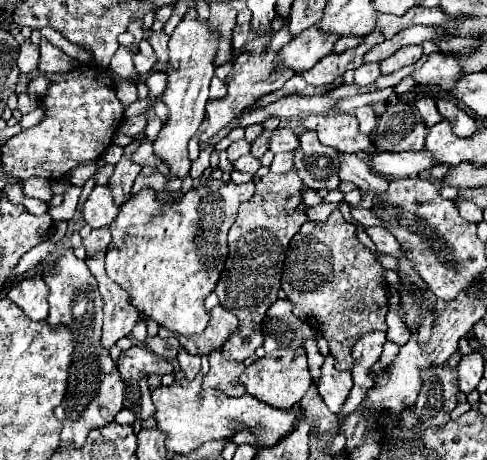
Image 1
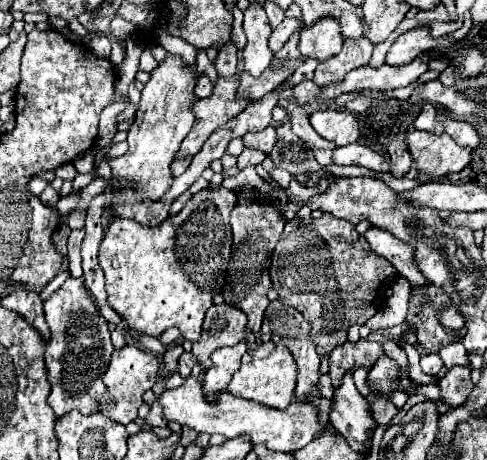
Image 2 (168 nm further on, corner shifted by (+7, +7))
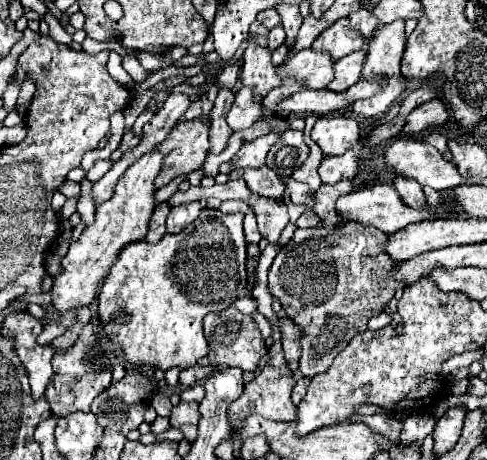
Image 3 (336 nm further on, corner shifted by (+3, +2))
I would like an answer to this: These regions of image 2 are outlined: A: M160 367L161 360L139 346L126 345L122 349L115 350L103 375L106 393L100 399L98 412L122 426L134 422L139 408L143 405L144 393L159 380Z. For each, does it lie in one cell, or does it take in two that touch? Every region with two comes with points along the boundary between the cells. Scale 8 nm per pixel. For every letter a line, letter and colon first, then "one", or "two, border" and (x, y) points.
A: one

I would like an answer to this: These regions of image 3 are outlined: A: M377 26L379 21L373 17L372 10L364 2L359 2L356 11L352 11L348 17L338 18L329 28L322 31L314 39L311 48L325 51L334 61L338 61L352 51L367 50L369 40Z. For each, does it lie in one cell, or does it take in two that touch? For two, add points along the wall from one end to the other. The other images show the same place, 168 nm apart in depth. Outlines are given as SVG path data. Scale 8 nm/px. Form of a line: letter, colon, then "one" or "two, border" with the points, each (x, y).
A: two, border (347, 17), (349, 24), (363, 38), (363, 48)

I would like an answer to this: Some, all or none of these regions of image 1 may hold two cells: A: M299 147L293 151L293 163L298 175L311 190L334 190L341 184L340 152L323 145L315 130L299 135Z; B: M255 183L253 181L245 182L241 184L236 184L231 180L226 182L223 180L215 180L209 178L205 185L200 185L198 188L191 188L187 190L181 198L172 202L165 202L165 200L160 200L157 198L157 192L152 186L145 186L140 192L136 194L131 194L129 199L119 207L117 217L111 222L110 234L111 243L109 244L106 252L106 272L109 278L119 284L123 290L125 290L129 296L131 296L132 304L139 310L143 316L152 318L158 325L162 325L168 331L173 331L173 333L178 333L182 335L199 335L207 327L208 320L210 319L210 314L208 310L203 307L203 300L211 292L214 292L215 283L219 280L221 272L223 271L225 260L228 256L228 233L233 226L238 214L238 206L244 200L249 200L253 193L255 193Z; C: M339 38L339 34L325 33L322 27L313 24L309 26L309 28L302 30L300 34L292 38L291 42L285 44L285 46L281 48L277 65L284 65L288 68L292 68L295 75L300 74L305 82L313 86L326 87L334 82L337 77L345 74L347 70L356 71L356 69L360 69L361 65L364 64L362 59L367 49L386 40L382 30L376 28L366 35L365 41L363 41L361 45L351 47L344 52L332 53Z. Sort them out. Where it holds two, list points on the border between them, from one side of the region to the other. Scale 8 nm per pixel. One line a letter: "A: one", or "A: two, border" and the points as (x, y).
A: one
B: one
C: two, border (331, 53), (327, 53), (313, 66), (299, 73)

